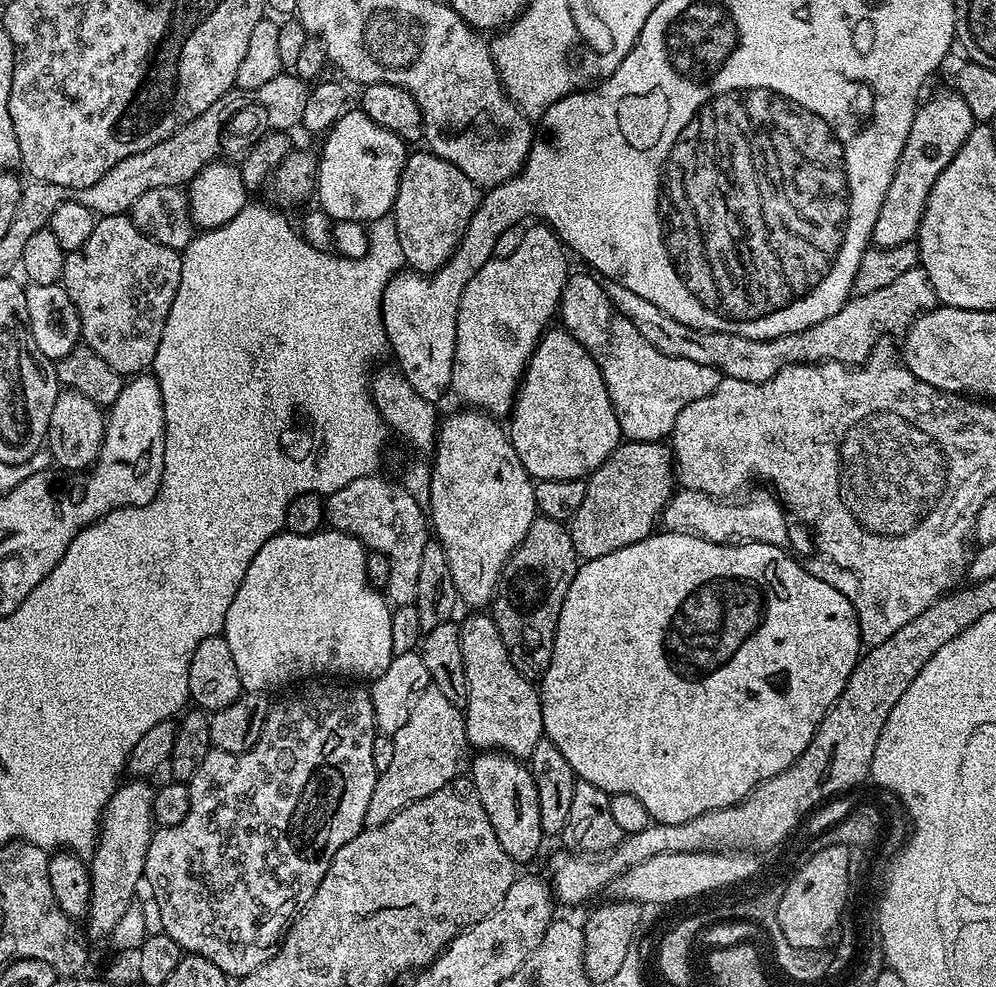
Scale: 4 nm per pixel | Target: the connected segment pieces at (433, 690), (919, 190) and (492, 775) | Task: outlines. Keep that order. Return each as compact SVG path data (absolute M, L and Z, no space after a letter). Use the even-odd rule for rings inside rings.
M430 686L418 694L412 704L406 726L393 736L394 762L379 773L374 790L370 794L370 806L366 806L364 828L382 826L395 812L442 790L446 782L457 779L460 759L468 744L464 733L463 711L443 692L440 686Z
M954 90L940 92L927 100L928 97L917 107L914 122L910 122L906 146L902 146L894 178L890 178L890 190L886 190L886 198L882 198L878 222L874 222L871 243L881 250L902 246L917 239L926 198L934 182L938 182L938 174L942 174L942 170L950 166L962 142L966 142L974 123L970 106L966 106L966 102L962 102L962 98Z
M484 750L472 760L470 779L478 790L478 798L482 798L482 810L486 810L486 818L490 818L490 826L494 826L502 850L520 866L534 859L540 839L545 839L546 833L538 818L538 792L527 763L507 752Z

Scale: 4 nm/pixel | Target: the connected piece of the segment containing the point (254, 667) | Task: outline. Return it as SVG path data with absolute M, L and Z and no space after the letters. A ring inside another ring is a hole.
M317 530L314 532L289 532L281 531L271 536L254 554L234 598L230 602L230 610L224 615L224 641L230 646L230 654L234 654L234 666L238 666L238 678L240 687L244 692L262 692L272 694L275 688L288 684L291 680L304 680L309 678L347 678L352 682L371 682L382 675L386 666L392 661L392 639L390 638L390 622L392 621L392 608L386 599L385 593L380 592L368 581L368 556L369 549L358 537L349 532L337 532L335 530Z

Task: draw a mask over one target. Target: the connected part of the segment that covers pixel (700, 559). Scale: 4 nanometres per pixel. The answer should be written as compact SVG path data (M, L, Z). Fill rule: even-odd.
M657 531L651 536L642 538L622 550L614 550L610 554L602 554L602 558L585 560L579 565L570 582L570 588L566 590L566 598L562 602L562 608L556 619L556 633L552 643L552 657L550 666L545 670L542 679L538 684L540 694L540 705L542 706L542 722L544 723L544 736L562 750L562 758L570 762L570 766L576 772L577 777L594 786L598 786L606 793L634 794L642 806L646 806L649 817L657 824L681 824L690 818L698 818L715 808L725 808L731 804L737 804L748 796L753 789L757 788L766 778L774 778L774 774L780 774L786 770L795 760L800 757L802 750L814 738L816 727L822 722L822 718L827 714L828 709L832 707L833 702L842 694L850 674L854 670L856 661L862 655L862 641L860 639L860 623L856 617L856 607L852 605L849 593L839 592L828 580L823 580L820 576L815 576L812 572L807 572L798 561L785 549L769 544L719 544L710 542L706 538L697 536L691 532L665 532Z

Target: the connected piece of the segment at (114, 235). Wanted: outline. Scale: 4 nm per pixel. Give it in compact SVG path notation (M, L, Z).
M127 215L100 216L90 238L78 250L64 257L62 285L80 312L83 343L121 376L128 378L153 367L170 306L176 297L182 274L182 256L177 249L151 240Z

